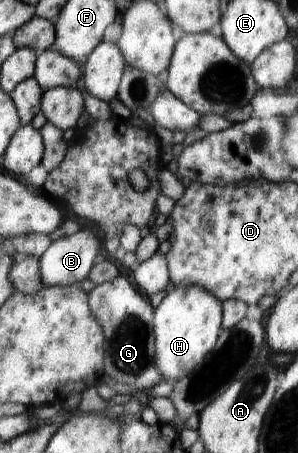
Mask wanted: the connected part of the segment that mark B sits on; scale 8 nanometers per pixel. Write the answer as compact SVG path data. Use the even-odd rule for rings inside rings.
M90 227L78 234L60 239L41 258L42 274L48 287L65 287L90 279L104 243Z

